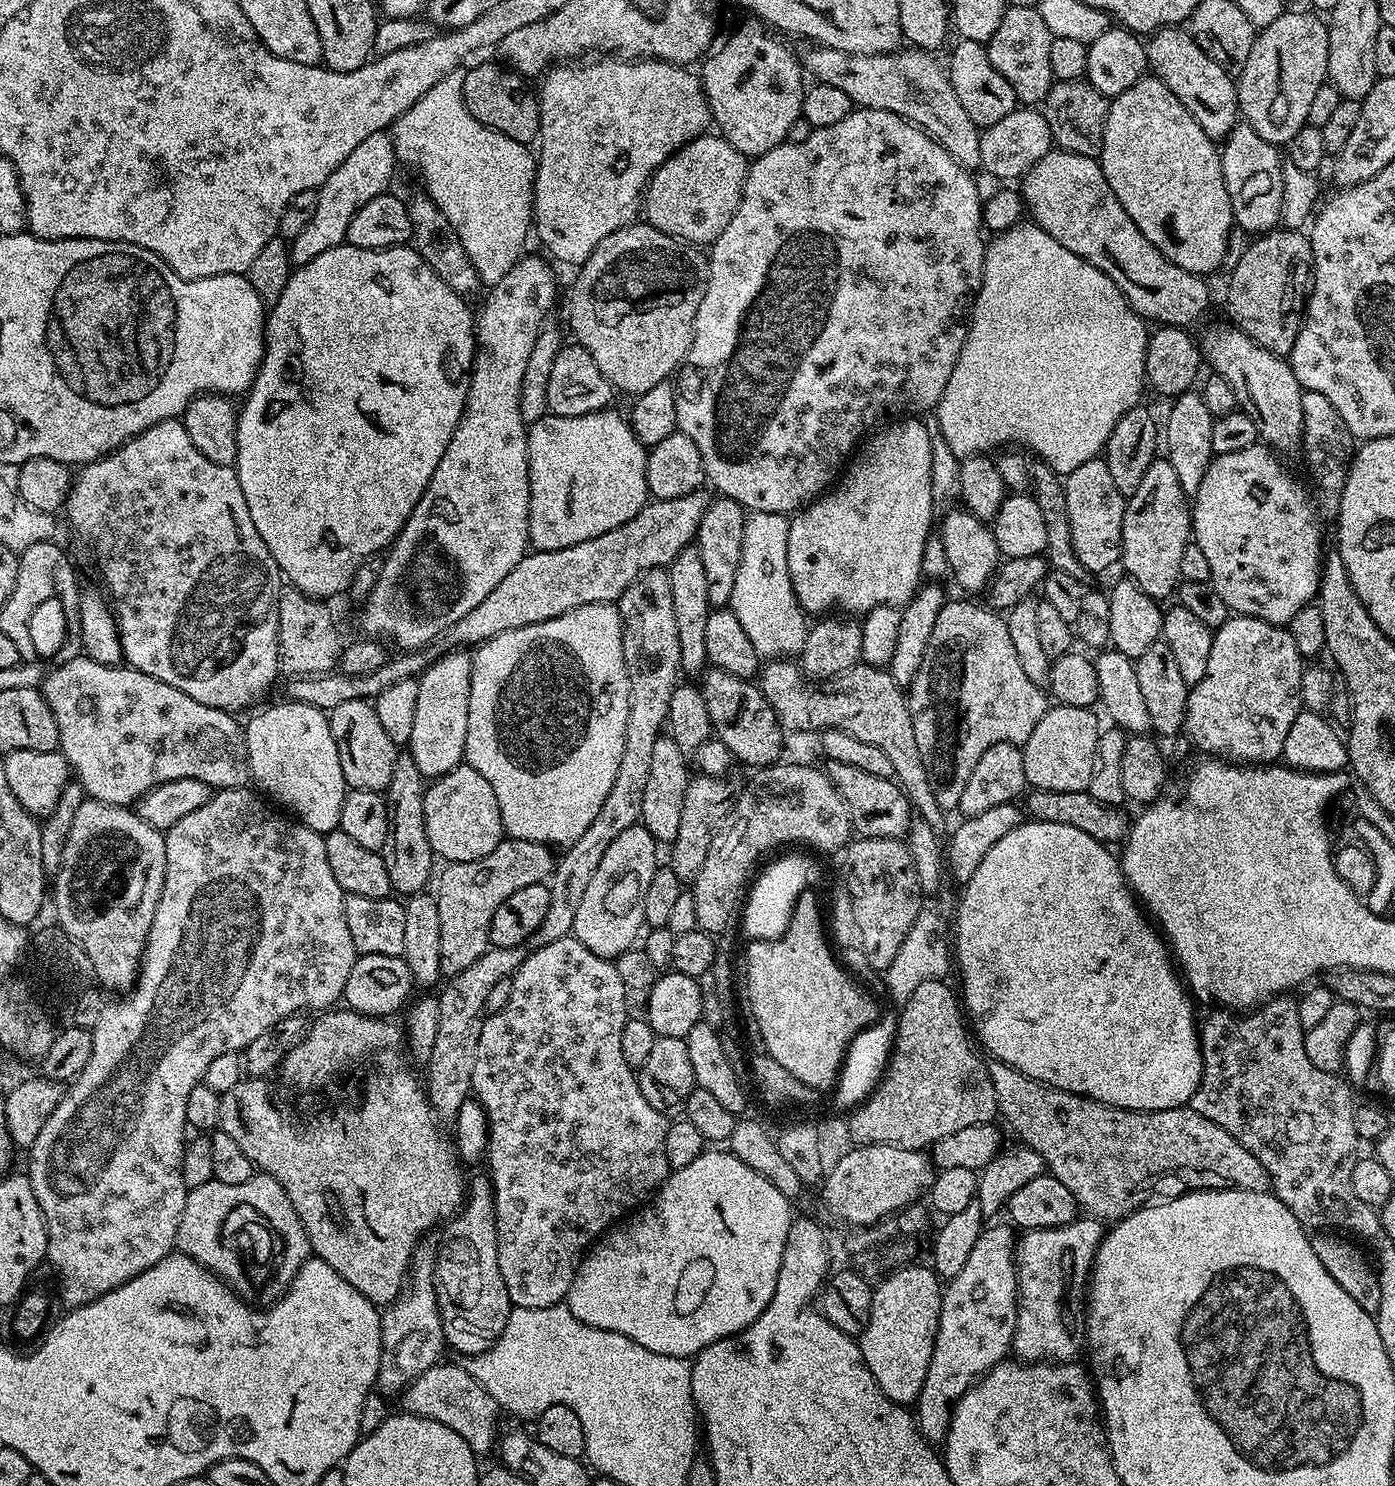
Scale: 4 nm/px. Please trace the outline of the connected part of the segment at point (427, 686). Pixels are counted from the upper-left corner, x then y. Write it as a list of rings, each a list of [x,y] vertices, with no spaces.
[[[464,650],[448,651],[452,652],[437,655],[418,677],[418,710],[414,710],[414,731],[406,745],[418,770],[426,778],[445,776],[465,763],[472,656]]]

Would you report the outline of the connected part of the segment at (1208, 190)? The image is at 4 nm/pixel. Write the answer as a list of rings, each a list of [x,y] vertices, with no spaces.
[[[1151,74],[1144,75],[1134,82],[1130,90],[1111,97],[1106,126],[1102,134],[1102,150],[1098,161],[1106,181],[1122,204],[1126,214],[1134,218],[1134,226],[1150,238],[1153,246],[1174,266],[1190,270],[1195,276],[1207,277],[1230,252],[1230,237],[1234,232],[1232,203],[1230,194],[1226,194],[1226,182],[1222,174],[1220,161],[1221,149],[1217,141],[1211,140],[1194,122],[1190,110],[1182,106],[1178,98],[1161,80]]]

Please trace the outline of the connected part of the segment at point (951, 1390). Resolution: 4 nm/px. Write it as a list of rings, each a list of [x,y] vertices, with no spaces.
[[[1000,1224],[994,1225],[993,1228],[992,1225],[985,1227],[984,1232],[978,1238],[978,1242],[974,1242],[974,1251],[970,1254],[966,1267],[953,1280],[947,1281],[940,1297],[940,1317],[938,1318],[934,1350],[930,1358],[930,1370],[926,1370],[926,1382],[922,1386],[920,1397],[916,1399],[914,1405],[914,1419],[920,1433],[933,1446],[943,1445],[950,1426],[952,1409],[960,1401],[962,1394],[970,1391],[972,1385],[981,1376],[987,1374],[995,1364],[1001,1364],[1009,1355],[1012,1347],[1018,1303],[1016,1290],[1018,1236],[1011,1227],[1008,1228],[1003,1228]]]

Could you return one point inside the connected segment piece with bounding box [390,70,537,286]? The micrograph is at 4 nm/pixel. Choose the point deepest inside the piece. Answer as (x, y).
(482, 181)

